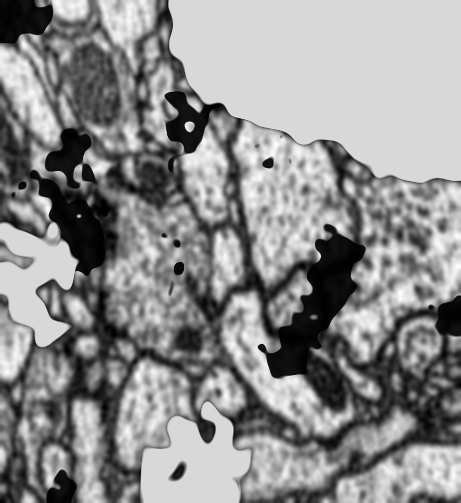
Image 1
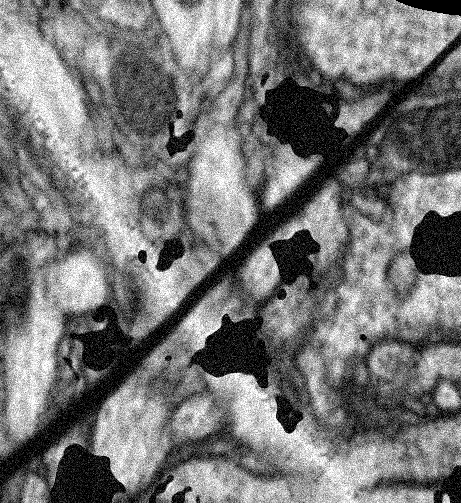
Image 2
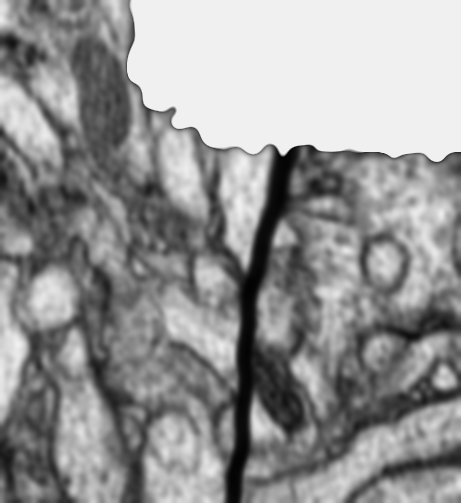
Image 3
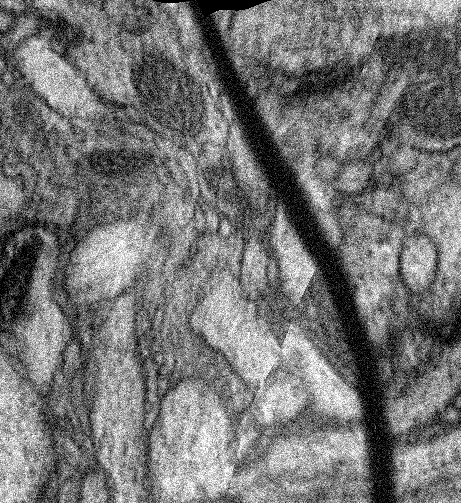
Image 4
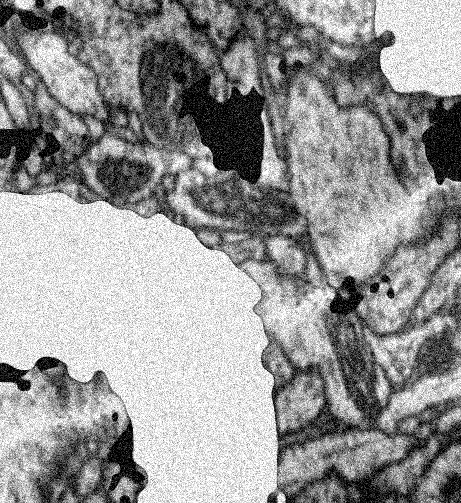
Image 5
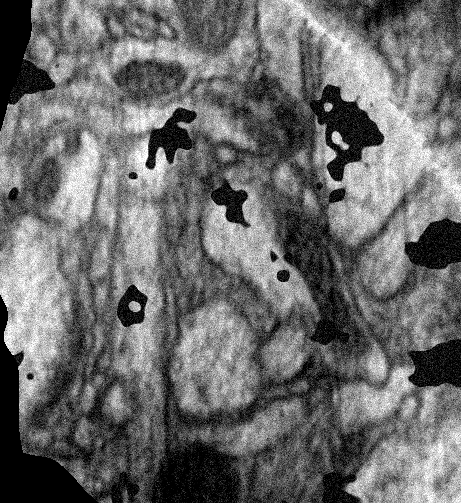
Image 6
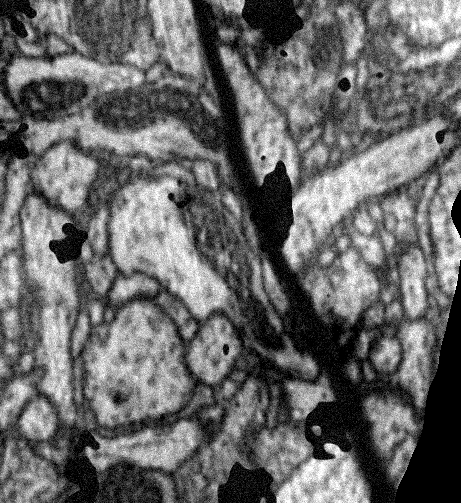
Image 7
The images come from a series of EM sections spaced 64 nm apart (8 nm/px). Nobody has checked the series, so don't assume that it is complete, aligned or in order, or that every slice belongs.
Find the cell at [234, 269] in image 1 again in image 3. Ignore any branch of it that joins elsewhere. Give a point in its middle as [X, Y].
[217, 288]

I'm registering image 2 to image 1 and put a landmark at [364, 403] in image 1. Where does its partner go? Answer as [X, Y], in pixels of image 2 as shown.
[331, 436]

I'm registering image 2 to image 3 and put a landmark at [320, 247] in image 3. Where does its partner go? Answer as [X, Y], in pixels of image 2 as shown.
[359, 248]

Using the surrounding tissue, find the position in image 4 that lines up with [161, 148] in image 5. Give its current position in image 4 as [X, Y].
[173, 134]

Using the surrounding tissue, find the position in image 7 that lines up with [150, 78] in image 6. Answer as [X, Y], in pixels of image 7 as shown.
[49, 96]

